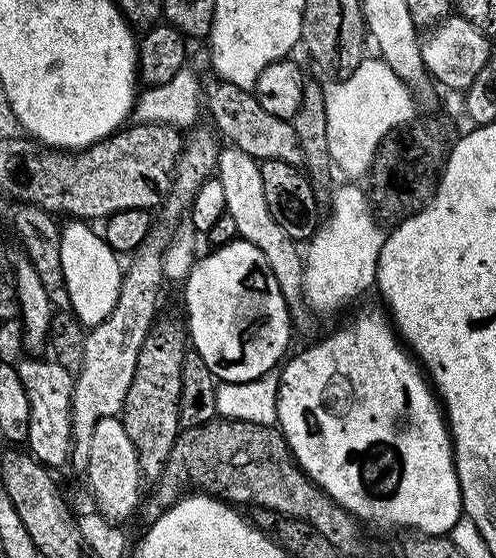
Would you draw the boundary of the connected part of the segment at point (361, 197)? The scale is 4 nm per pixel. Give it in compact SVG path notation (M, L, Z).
M337 184L331 190L332 217L325 216L303 254L304 300L313 310L334 309L347 297L356 297L376 284L378 259L386 236L374 216L368 194L359 184Z

